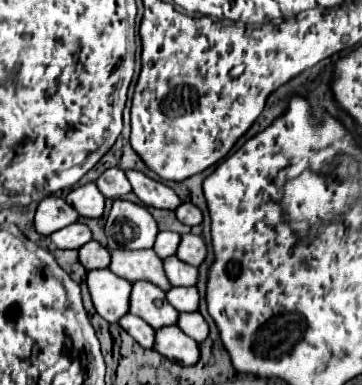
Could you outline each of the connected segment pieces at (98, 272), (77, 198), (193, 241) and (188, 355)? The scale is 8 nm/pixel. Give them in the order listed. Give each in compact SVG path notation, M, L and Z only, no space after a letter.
M94 269L86 275L86 285L90 289L96 313L100 313L108 323L116 323L128 313L128 297L132 283L116 277L110 269Z
M94 183L76 187L66 195L66 203L72 205L82 217L100 217L104 211L104 201L106 199L102 197Z
M192 233L182 235L180 245L176 249L176 257L180 261L188 263L188 265L198 267L204 261L204 257L206 257L206 243L204 243L204 239L198 237L198 235L192 235Z
M168 325L168 327L162 327L160 331L156 331L154 335L154 349L168 357L170 361L176 361L180 365L194 365L200 357L200 351L198 351L198 343L188 337L180 327L176 325Z

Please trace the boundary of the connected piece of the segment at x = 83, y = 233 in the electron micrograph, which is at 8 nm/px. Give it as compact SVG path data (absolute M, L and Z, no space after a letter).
M72 223L72 225L68 225L68 227L64 227L64 229L50 235L50 241L58 249L80 249L90 239L92 239L92 233L82 223Z

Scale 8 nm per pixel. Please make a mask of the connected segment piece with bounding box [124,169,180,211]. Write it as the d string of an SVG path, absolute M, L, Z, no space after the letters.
M128 169L124 173L126 173L126 177L128 177L130 185L132 185L134 195L142 203L146 203L148 207L158 207L158 209L170 209L170 211L174 211L180 205L178 195L170 187L166 187L164 183L154 181L154 179L150 179L144 173L134 171L134 169Z

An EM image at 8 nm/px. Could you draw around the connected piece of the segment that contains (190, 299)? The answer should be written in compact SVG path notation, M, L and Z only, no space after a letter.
M170 287L166 291L166 299L178 311L196 311L200 303L196 287Z

